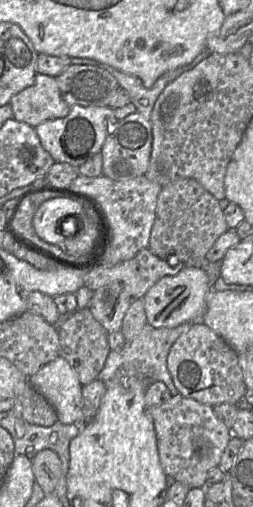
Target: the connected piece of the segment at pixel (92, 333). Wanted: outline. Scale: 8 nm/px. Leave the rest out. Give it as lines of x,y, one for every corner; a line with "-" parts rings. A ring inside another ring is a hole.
89,308
78,309
60,326
59,355
70,364
82,385
87,385
98,378
108,358
110,348
108,332
95,319

